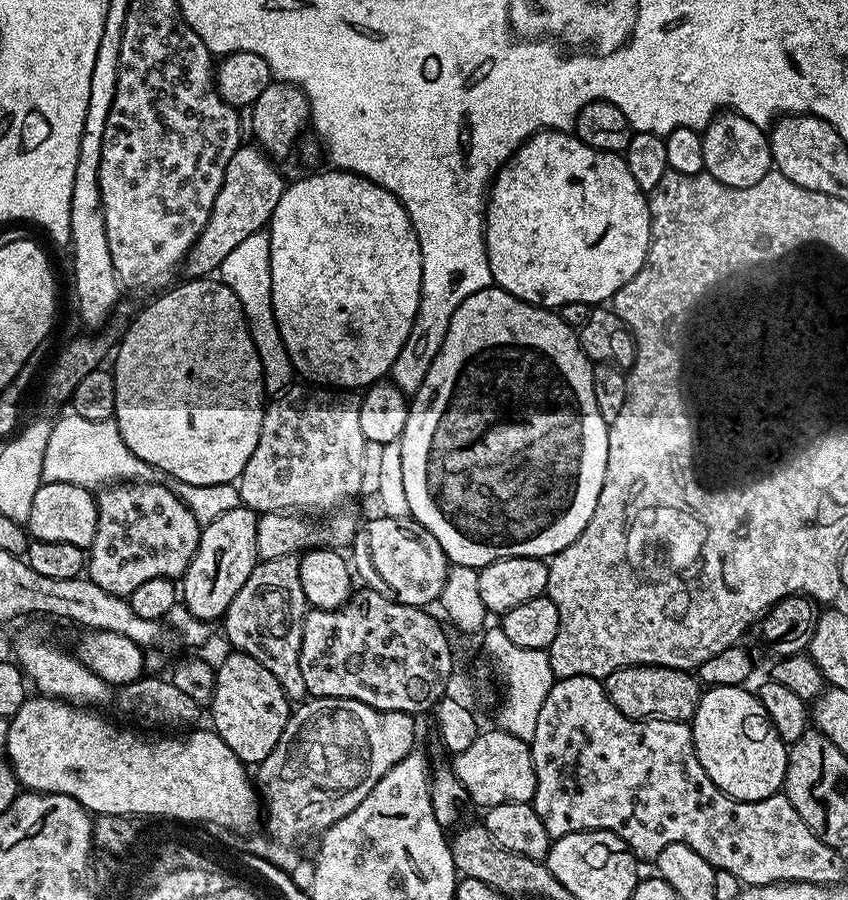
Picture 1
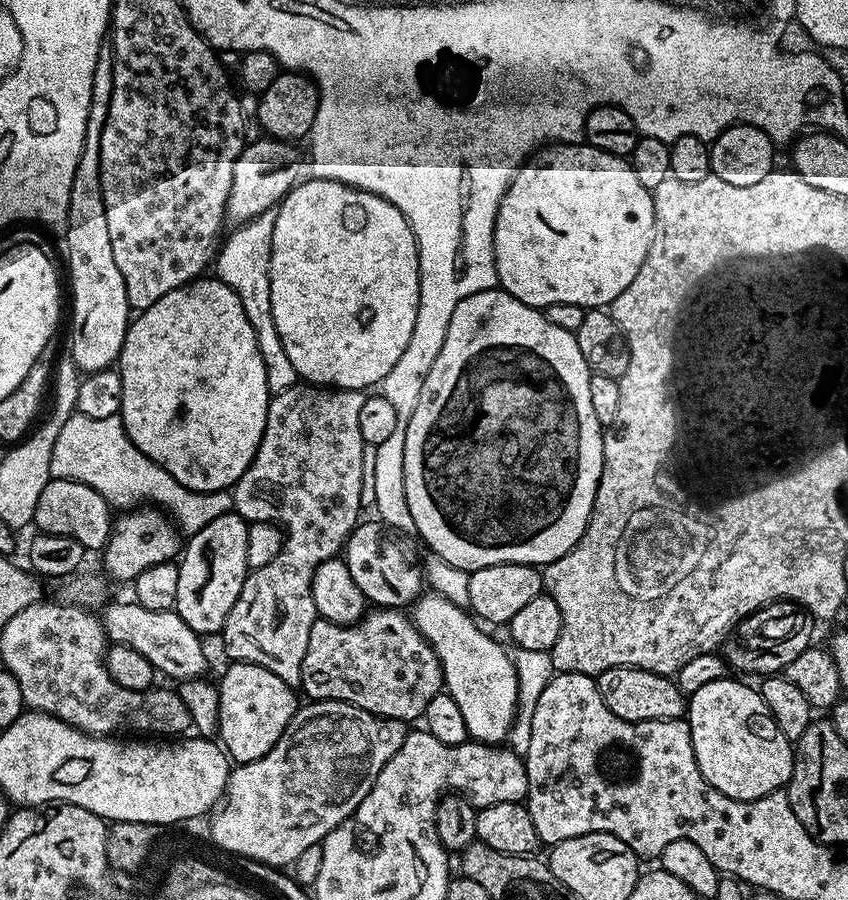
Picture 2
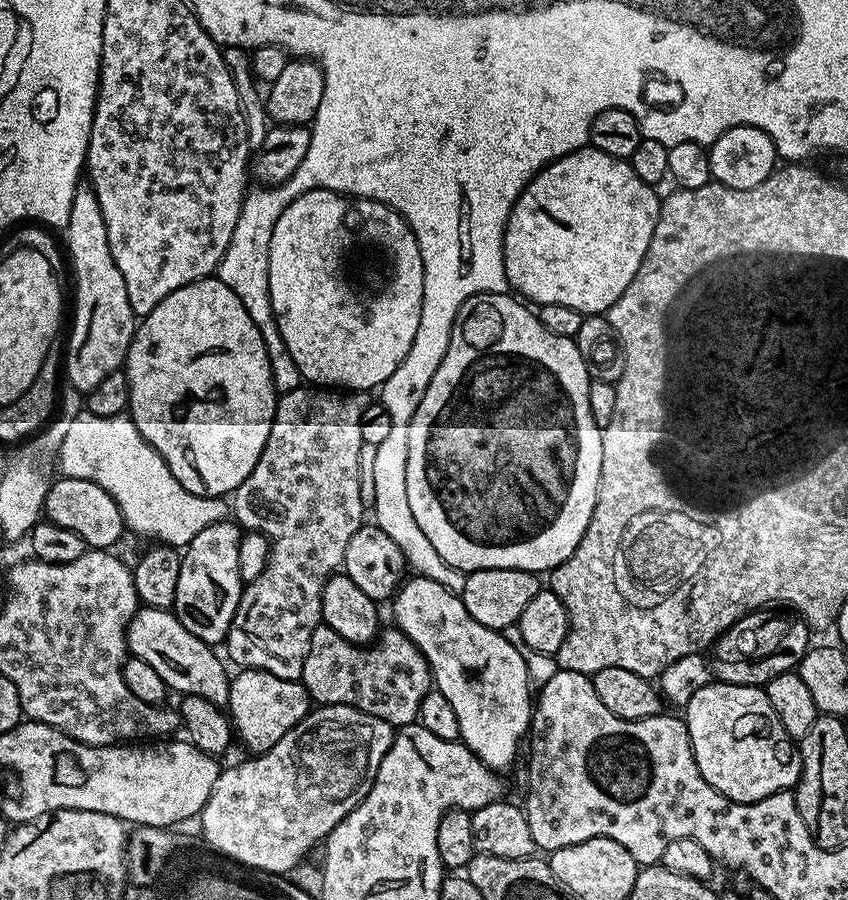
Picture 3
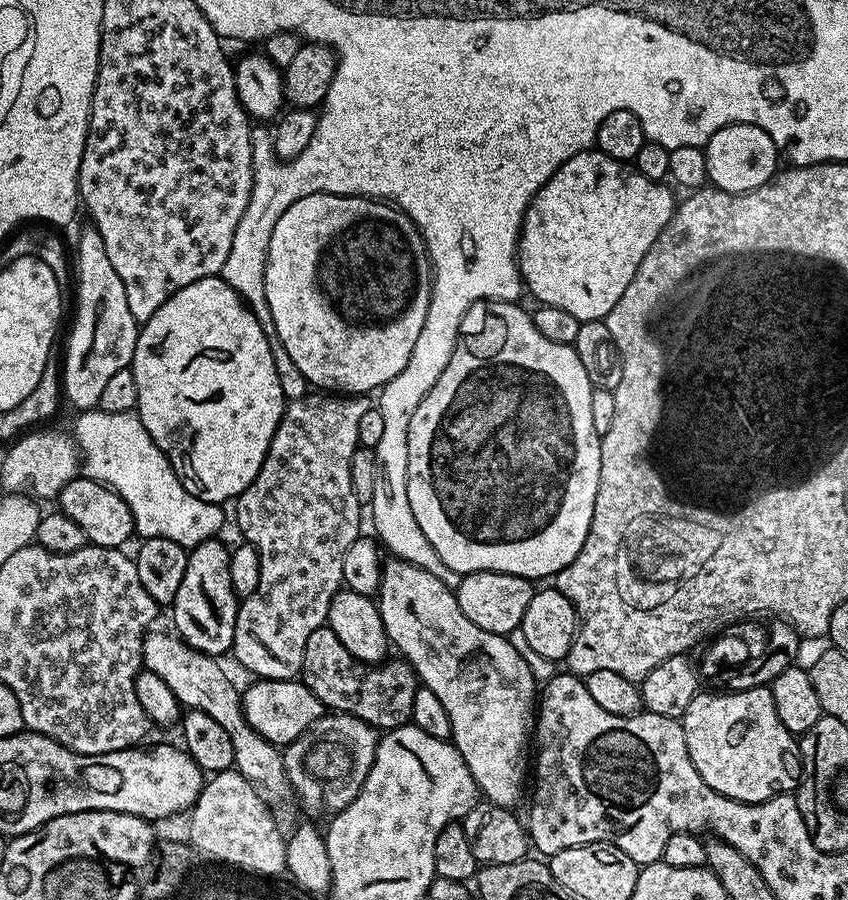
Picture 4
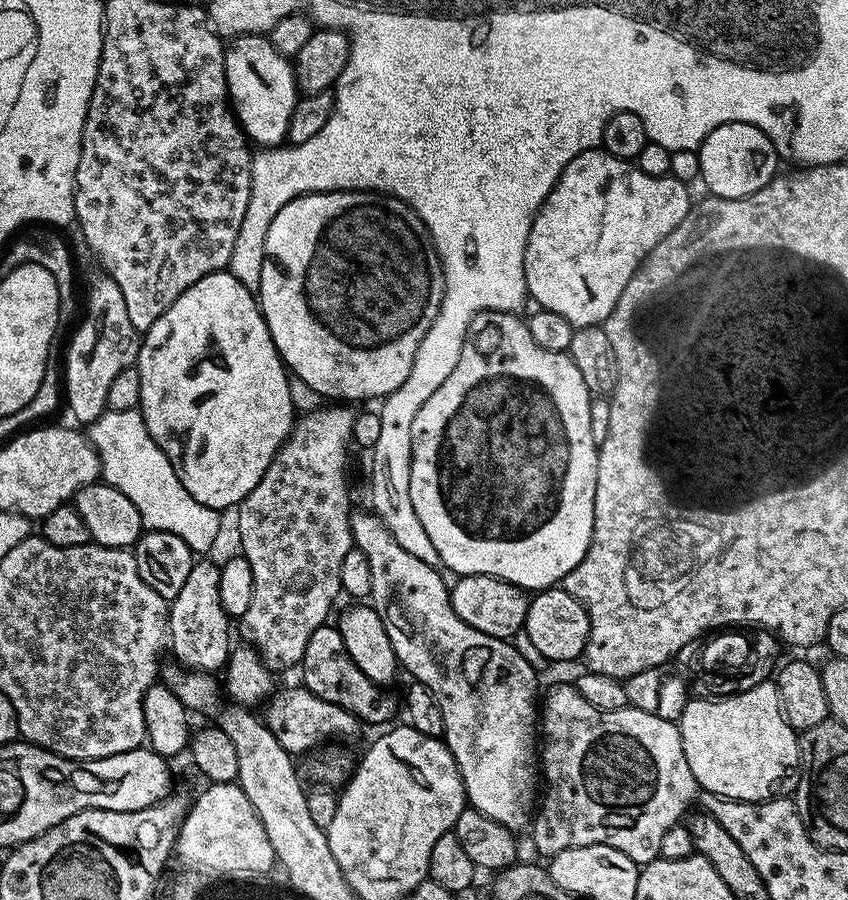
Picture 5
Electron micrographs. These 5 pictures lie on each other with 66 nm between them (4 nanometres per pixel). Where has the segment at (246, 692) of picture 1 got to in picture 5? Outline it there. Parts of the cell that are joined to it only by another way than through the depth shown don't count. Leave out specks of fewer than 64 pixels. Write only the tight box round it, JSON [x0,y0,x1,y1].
[262,686,362,754]

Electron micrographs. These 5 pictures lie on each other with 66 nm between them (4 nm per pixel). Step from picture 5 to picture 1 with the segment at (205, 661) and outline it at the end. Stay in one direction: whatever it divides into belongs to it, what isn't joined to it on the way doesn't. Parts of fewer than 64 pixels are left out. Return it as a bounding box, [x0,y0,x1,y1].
[182,506,257,621]

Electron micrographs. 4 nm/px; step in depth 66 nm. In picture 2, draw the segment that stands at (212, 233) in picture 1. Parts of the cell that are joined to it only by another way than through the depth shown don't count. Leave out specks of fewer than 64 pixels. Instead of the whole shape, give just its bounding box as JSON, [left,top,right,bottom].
[224,138,300,226]

